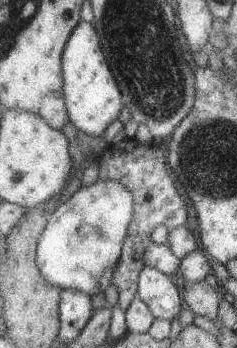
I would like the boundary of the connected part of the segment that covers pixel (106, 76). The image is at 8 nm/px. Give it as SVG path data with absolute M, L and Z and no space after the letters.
M79 21L62 52L62 79L69 120L90 135L102 135L124 107L121 89L105 58L97 31L90 22Z

